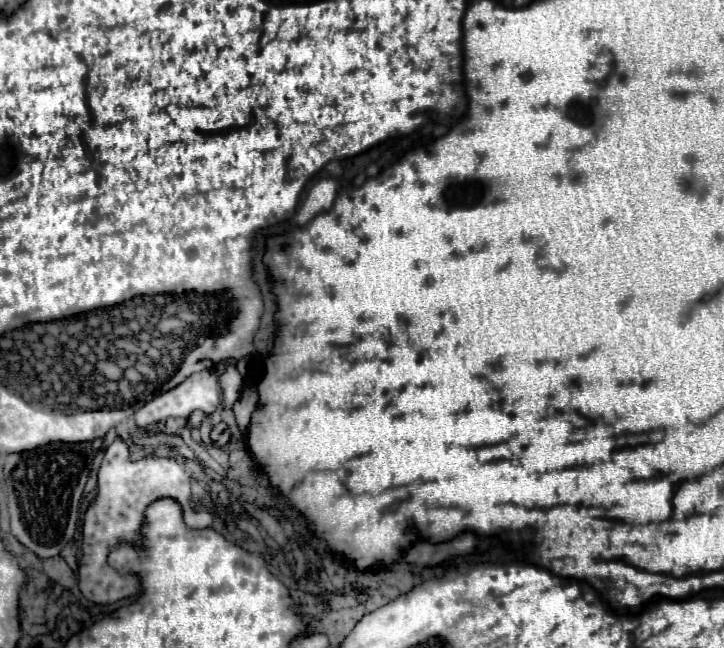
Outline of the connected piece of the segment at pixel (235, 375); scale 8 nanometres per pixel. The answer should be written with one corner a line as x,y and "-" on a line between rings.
228,365
224,375
220,377
220,387
224,391
224,407
232,407
242,389
242,377
234,365

